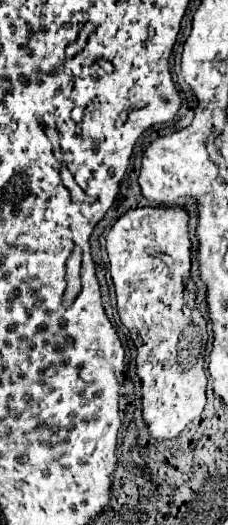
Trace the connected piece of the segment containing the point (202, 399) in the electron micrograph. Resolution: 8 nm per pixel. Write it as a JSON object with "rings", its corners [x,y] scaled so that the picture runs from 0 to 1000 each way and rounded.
{"rings":[[[798,390],[763,394],[596,394],[553,402],[465,448],[478,516],[504,549],[513,590],[535,619],[570,630],[605,665],[605,718],[623,722],[623,783],[658,813],[658,829],[693,840],[763,836],[798,817],[860,798],[904,771],[904,710],[895,669],[912,653],[904,611],[860,581],[860,543],[833,524],[825,402]]]}

